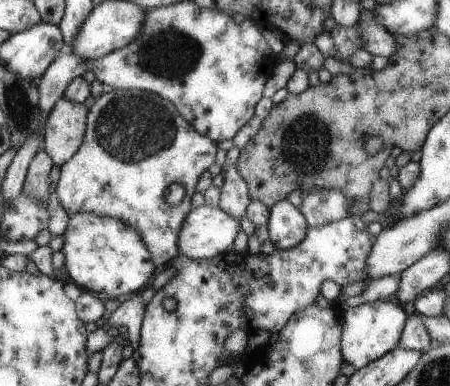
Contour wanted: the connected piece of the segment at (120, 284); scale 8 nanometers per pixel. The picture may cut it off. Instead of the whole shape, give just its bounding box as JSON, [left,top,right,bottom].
[62,212,156,299]

